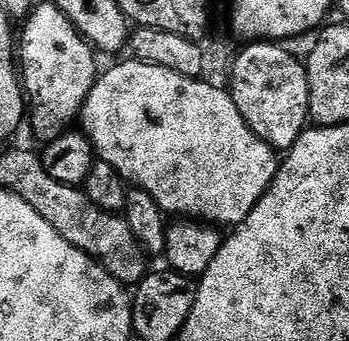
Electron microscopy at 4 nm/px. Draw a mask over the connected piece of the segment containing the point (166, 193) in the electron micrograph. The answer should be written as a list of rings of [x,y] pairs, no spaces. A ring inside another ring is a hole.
[[[129,61],[112,67],[96,80],[78,120],[92,140],[99,162],[110,165],[125,184],[139,189],[169,216],[187,217],[217,228],[235,229],[250,217],[258,201],[276,180],[278,155],[246,125],[231,94],[212,83],[187,79],[170,69]]]

